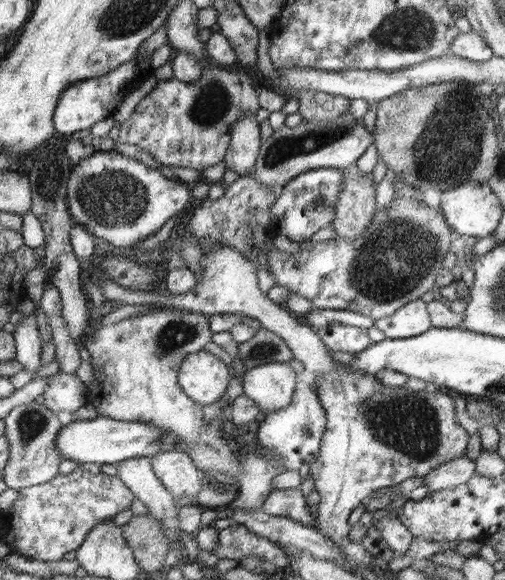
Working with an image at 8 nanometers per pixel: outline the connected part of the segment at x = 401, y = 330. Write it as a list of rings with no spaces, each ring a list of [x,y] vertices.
[[[422,299],[401,306],[392,316],[379,318],[373,325],[391,339],[415,337],[433,327],[427,303]]]

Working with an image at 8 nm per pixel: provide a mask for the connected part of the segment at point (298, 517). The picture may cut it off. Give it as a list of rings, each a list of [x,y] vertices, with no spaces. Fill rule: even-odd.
[[[297,488],[274,489],[262,508],[268,515],[290,518],[310,527],[315,524],[314,511],[308,507],[304,494]]]

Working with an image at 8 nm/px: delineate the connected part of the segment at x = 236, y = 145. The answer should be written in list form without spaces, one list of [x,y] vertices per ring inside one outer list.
[[[249,112],[239,118],[233,126],[231,137],[230,150],[225,155],[225,168],[233,170],[238,176],[254,172],[263,142],[256,113]]]

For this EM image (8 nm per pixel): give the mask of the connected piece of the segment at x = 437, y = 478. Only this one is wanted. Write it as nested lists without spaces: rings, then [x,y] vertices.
[[[460,457],[437,466],[424,476],[424,484],[430,493],[444,489],[452,489],[464,484],[475,475],[475,461]]]

